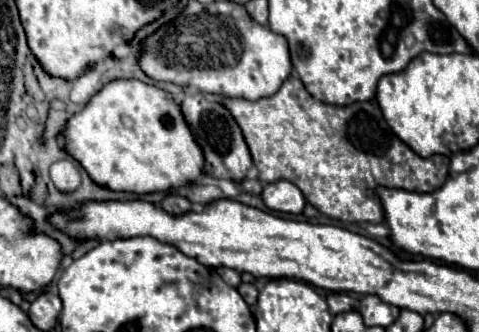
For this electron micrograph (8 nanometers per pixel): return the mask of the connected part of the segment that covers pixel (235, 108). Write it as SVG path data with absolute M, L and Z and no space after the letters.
M289 77L281 85L281 89L271 97L263 97L257 101L227 99L225 105L243 131L253 163L259 169L259 179L269 183L285 179L295 183L311 205L315 205L323 215L337 221L375 223L375 225L383 223L385 211L375 191L377 187L393 187L393 189L405 189L415 193L433 193L447 181L447 175L449 175L449 157L433 155L423 159L415 151L411 151L389 129L377 101L351 103L347 107L325 105L313 99L297 77Z

